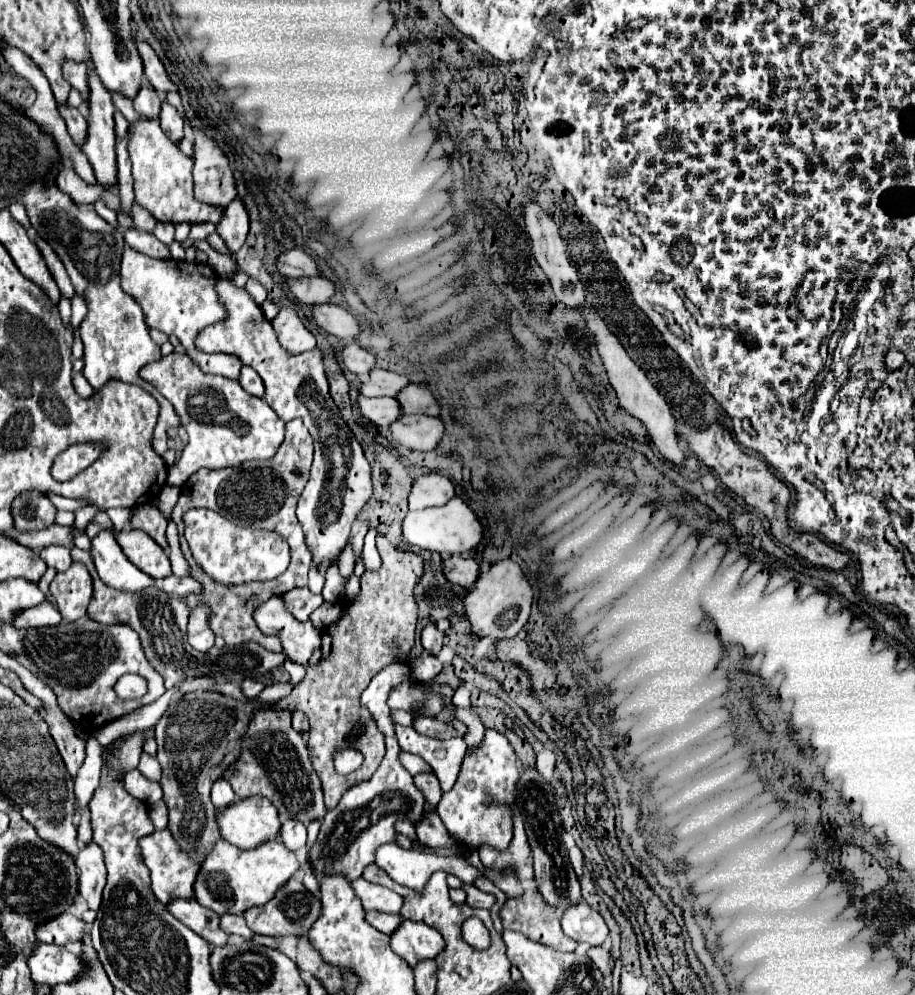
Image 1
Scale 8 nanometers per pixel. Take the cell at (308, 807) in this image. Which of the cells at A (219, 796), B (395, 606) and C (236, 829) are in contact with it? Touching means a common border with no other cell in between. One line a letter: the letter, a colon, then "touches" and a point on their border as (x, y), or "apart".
A: touches (230, 786)
B: touches (316, 772)
C: touches (267, 799)

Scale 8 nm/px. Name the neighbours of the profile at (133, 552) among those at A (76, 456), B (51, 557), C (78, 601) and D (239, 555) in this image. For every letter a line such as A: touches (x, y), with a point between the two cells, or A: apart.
A: apart
B: apart
C: apart
D: apart

